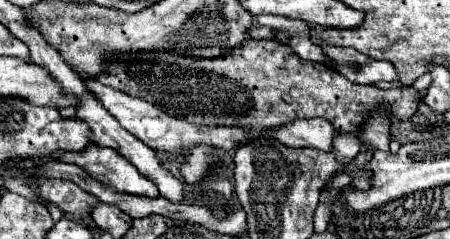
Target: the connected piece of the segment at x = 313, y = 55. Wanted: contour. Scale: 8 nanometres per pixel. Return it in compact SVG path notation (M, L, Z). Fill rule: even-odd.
M255 16L255 22L259 26L267 26L271 30L285 32L289 36L289 46L303 60L325 62L325 54L321 54L321 48L309 36L307 22L295 20L295 18L285 18L285 16Z

